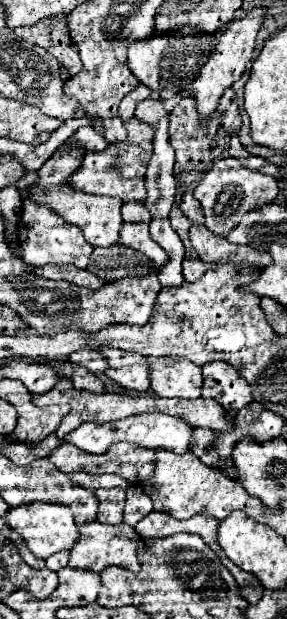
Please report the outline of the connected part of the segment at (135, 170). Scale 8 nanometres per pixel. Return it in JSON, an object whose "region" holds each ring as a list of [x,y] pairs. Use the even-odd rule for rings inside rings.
{"region":[[[132,117],[126,121],[128,137],[122,143],[124,149],[116,149],[116,143],[108,145],[102,153],[92,153],[86,151],[82,167],[70,177],[70,187],[92,193],[92,195],[108,195],[108,197],[118,197],[124,203],[128,201],[144,201],[146,199],[146,167],[152,157],[152,139],[154,131],[146,131],[146,123]],[[128,147],[128,149],[126,149]]]}

